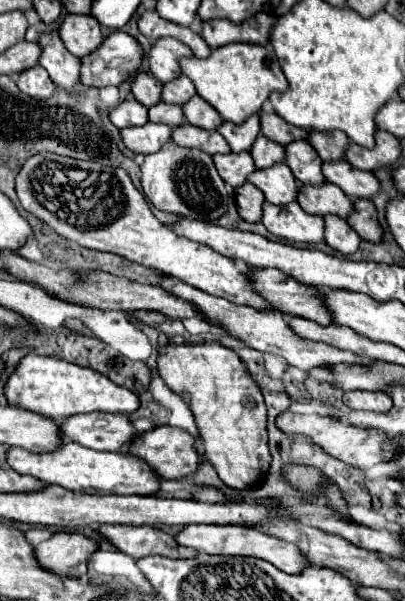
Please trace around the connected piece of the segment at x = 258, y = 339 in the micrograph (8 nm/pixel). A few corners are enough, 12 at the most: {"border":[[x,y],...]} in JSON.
{"border":[[161,275],[253,349],[309,373],[371,365],[367,357],[297,337],[277,311],[257,311]]}

